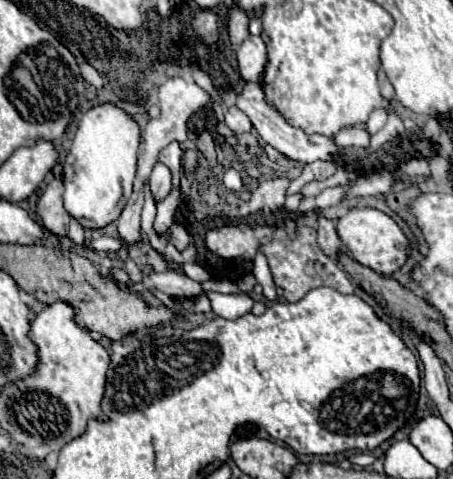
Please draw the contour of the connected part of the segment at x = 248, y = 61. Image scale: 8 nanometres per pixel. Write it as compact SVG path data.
M248 36L238 48L238 68L246 82L262 82L262 74L268 62L268 48L260 36Z

